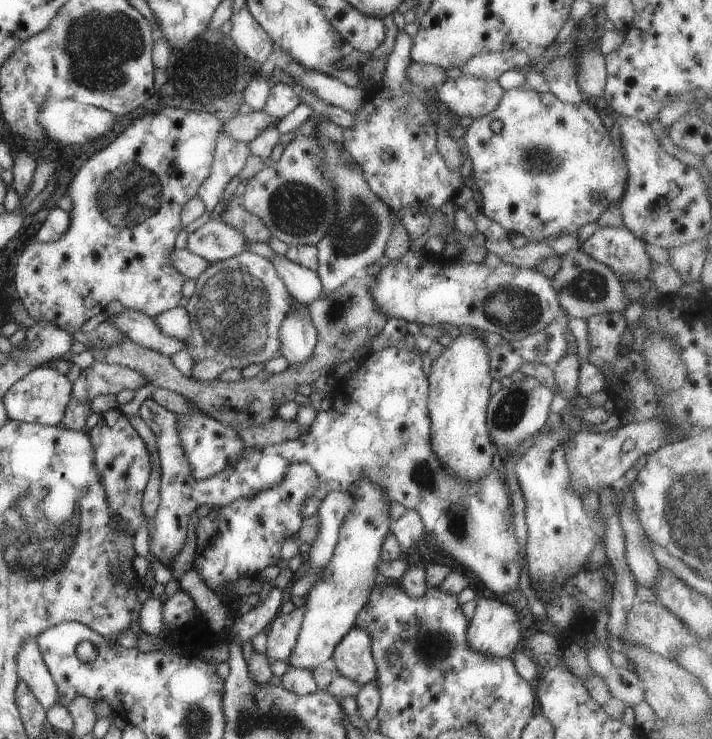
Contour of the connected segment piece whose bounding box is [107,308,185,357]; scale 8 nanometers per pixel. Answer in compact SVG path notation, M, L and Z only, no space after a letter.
M130 308L118 314L108 314L112 324L127 334L134 342L149 349L157 350L169 357L185 349L185 344L176 337L172 338L160 332L159 326L152 317Z

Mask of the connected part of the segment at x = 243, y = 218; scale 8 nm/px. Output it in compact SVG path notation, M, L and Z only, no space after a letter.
M234 204L229 210L226 209L224 214L221 214L221 220L241 232L251 242L266 242L272 237L271 229L264 221L259 216L249 213L242 205Z

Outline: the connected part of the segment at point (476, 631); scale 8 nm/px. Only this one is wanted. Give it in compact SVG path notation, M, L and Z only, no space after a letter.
M477 595L474 616L469 621L467 641L469 647L476 652L495 657L512 657L516 646L524 636L520 633L518 613L512 606L491 597Z

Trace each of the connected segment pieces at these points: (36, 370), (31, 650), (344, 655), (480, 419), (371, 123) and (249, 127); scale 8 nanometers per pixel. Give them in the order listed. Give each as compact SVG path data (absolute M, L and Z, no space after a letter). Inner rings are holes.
M45 365L34 367L26 376L17 380L2 396L10 420L23 423L38 423L42 426L56 426L64 418L71 399L73 382Z
M36 639L25 641L17 656L17 675L32 689L40 704L48 710L59 704L60 695L44 662Z
M352 627L335 646L332 660L339 675L360 686L374 681L377 664L371 649L371 636L360 627Z
M460 329L460 334L450 341L450 346L433 362L429 380L429 395L427 400L431 428L431 447L439 456L443 466L455 476L460 476L470 482L480 482L480 478L488 472L494 462L496 446L492 444L487 425L487 404L489 403L490 384L492 377L489 373L490 361L485 343L476 338L474 329Z
M399 30L396 35L395 45L385 59L385 74L380 86L365 95L364 106L355 114L356 122L351 129L344 129L343 147L358 162L362 168L364 178L370 185L372 192L377 194L383 202L402 220L411 240L422 236L431 225L431 214L440 209L447 200L452 200L464 180L458 172L450 170L438 149L436 149L436 125L428 118L430 106L427 100L435 100L426 95L426 91L419 86L411 84L406 76L406 67L412 62L411 50L413 37L405 30ZM384 150L391 154L390 162L384 162L380 156Z
M260 110L248 114L238 113L230 121L221 126L221 132L233 140L248 144L254 140L264 129L278 125L281 119L270 117Z

